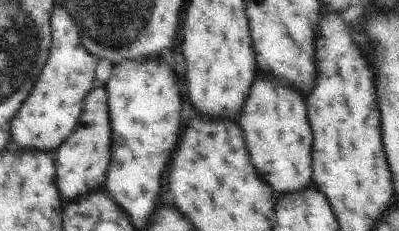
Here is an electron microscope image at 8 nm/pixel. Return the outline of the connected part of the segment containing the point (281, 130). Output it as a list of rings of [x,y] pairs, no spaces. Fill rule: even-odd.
[[[257,74],[241,110],[239,124],[245,132],[247,148],[253,166],[263,172],[261,178],[267,180],[273,190],[295,192],[311,186],[311,126],[307,120],[307,106],[303,94],[293,86],[283,86],[269,74]]]

